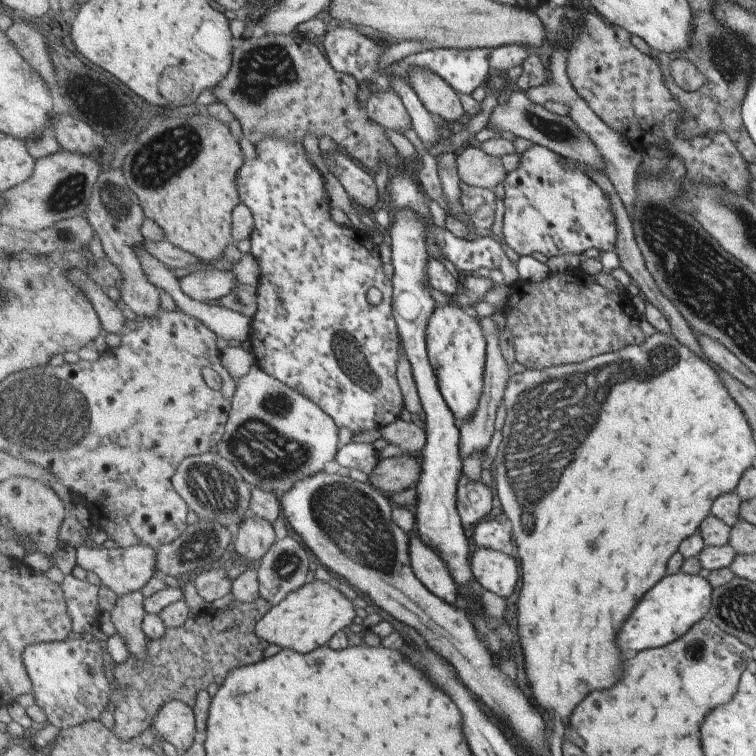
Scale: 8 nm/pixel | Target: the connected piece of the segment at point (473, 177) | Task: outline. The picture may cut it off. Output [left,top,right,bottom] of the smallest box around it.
[457,146,508,190]

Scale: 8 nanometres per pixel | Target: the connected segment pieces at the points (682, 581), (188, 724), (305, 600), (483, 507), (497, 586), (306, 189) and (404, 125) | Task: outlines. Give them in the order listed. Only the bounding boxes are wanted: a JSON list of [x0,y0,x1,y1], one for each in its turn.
[[617,572,713,652],[152,700,197,755],[257,579,355,654],[458,472,493,532],[472,547,519,598],[237,136,406,434],[365,92,414,134]]

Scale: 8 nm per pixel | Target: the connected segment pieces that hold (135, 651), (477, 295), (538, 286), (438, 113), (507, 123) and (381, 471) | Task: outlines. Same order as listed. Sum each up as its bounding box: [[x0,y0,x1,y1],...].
[[111,591,151,658],[429,274,496,311],[504,272,647,370],[409,68,466,124],[487,89,607,175],[368,454,423,495]]

